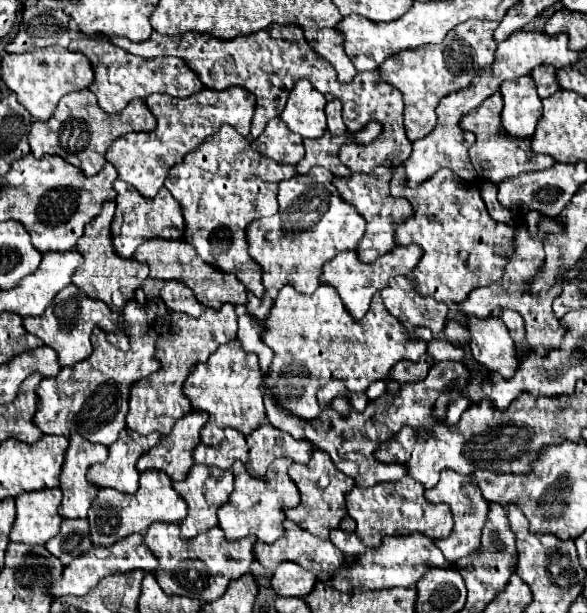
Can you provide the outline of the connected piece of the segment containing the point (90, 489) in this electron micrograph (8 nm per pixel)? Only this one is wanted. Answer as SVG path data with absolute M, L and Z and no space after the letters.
M80 434L70 436L70 446L66 450L66 462L62 466L60 488L64 500L58 508L62 518L86 518L88 510L98 494L98 486L90 484L86 472L92 464L104 462L108 458L108 448L102 444L92 444Z

